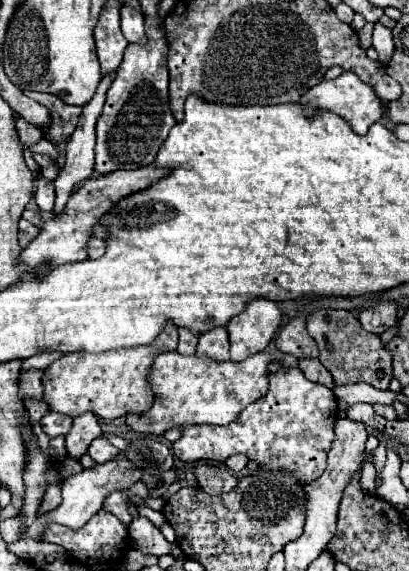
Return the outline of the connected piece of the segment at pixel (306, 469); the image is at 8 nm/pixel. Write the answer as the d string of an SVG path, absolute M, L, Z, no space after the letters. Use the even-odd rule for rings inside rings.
M283 368L269 376L269 390L263 398L249 404L231 424L227 426L209 426L209 424L191 424L181 426L181 438L173 442L173 454L183 462L195 462L195 460L215 460L225 462L229 456L241 452L249 456L251 460L259 462L265 470L279 468L279 470L293 470L297 480L301 484L307 484L325 470L325 458L333 442L333 424L339 414L339 402L335 394L323 386L309 382L305 374L299 368Z

